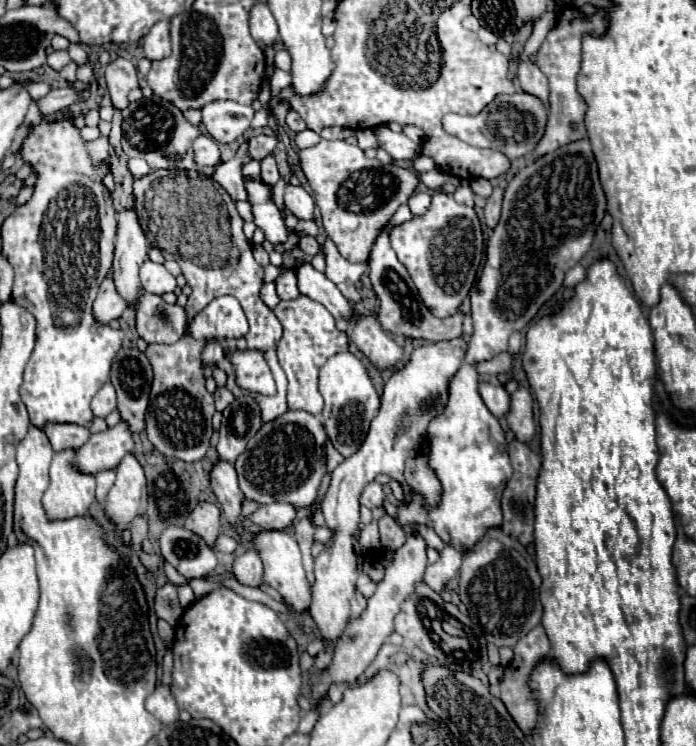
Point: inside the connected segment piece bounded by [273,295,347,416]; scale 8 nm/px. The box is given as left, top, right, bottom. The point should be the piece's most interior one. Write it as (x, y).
(309, 335)

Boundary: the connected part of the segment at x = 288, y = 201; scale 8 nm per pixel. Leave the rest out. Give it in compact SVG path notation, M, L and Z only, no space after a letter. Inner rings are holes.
M287 184L287 188L285 188L285 206L293 216L303 218L303 220L311 220L313 212L315 212L315 202L303 186Z

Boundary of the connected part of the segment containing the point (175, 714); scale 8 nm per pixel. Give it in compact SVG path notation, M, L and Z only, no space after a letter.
M159 684L149 696L147 696L147 710L161 720L163 724L171 724L179 718L179 710L177 704L169 692L169 688L165 684Z

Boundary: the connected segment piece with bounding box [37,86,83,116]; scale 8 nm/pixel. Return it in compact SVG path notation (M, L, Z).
M63 86L63 88L55 88L47 96L39 98L37 104L39 104L41 112L47 116L47 114L55 114L55 112L65 110L71 104L79 102L81 94L83 94L83 90L75 90L73 86Z

